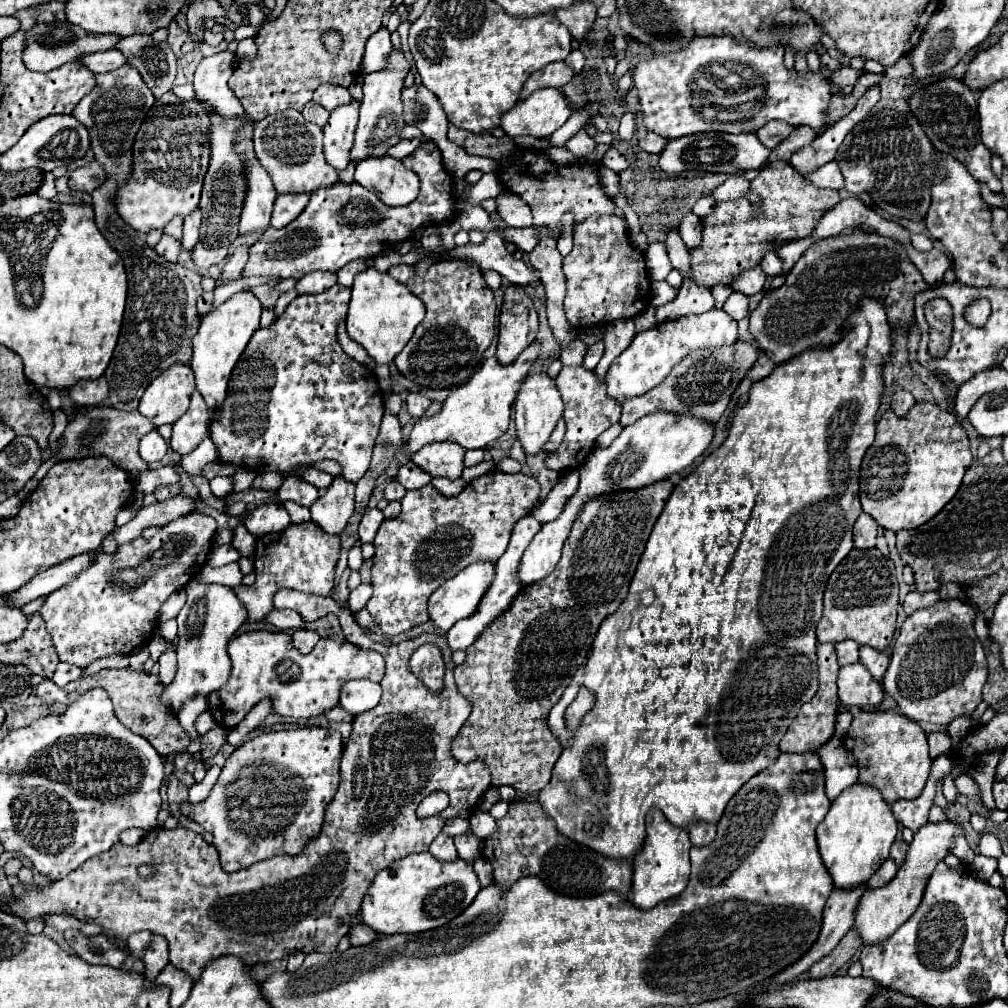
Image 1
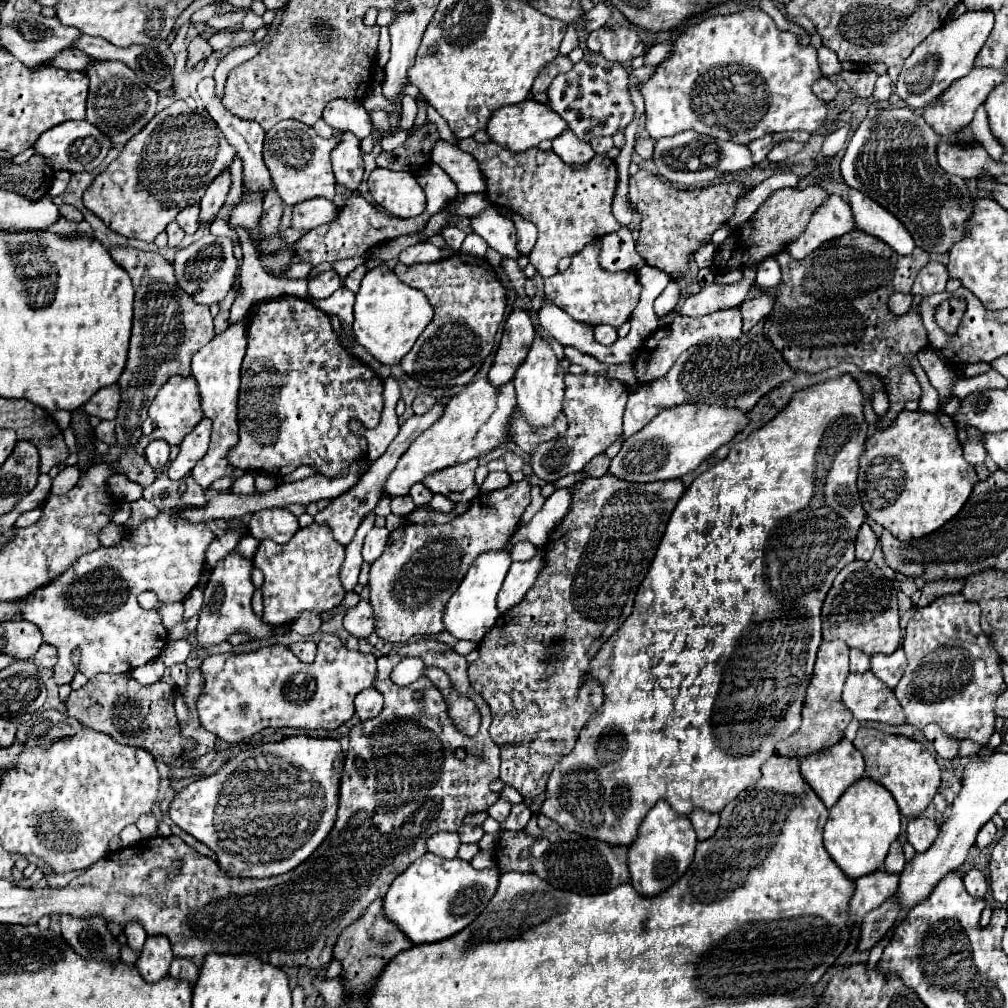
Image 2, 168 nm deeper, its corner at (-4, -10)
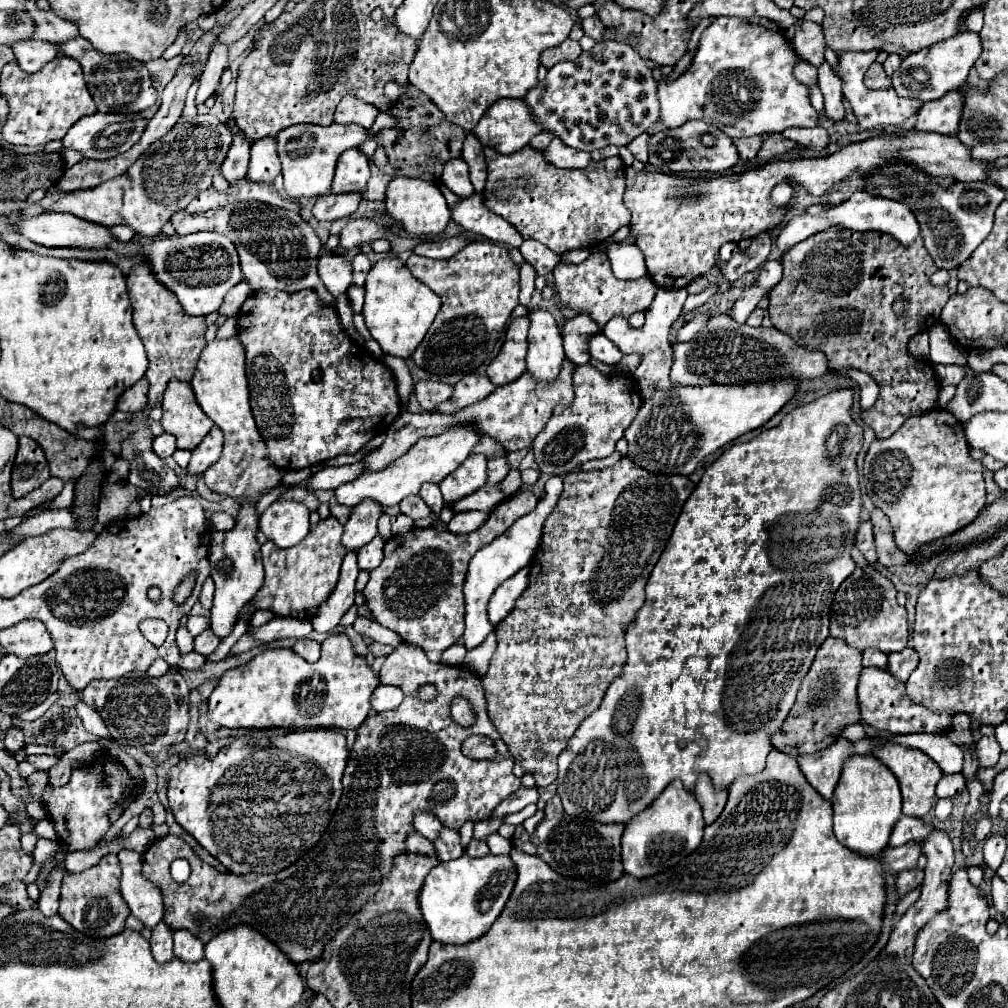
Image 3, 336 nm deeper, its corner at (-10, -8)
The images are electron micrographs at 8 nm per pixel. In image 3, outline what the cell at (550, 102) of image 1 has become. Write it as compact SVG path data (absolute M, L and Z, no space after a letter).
M499 100L487 108L473 134L483 146L501 154L511 154L529 144L541 132L541 126L531 116L523 100Z

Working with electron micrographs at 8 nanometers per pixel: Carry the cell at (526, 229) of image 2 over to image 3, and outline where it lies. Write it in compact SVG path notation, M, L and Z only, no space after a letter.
M525 240L519 248L519 252L523 254L523 258L535 268L535 272L539 276L547 276L555 266L557 262L561 260L559 254L547 250L547 246L543 246L541 242L535 242L535 240Z

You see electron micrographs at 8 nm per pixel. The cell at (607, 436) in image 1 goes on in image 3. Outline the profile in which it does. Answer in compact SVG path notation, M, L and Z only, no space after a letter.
M613 452L613 454L611 454L611 456L607 456L607 458L585 462L585 464L581 466L581 470L603 470L603 468L609 468L609 466L613 466L613 464L615 464L619 458L621 458L621 454L619 454L619 452Z

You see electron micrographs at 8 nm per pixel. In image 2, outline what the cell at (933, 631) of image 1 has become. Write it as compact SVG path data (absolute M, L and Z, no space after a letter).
M961 594L943 596L917 610L905 630L903 650L907 668L893 690L907 724L923 730L927 724L941 726L947 736L973 740L987 746L995 732L993 702L1007 686L999 668L999 654L979 626L977 604L967 602Z

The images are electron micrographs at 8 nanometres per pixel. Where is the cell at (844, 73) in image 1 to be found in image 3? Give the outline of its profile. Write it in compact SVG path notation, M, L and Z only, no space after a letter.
M799 60L799 62L795 64L795 78L797 78L799 82L803 82L805 86L811 86L811 84L817 82L817 68L811 66L811 64L805 62L805 60Z

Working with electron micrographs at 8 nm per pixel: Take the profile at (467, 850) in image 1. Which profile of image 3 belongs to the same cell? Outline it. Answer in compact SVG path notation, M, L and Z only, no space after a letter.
M489 818L489 820L481 820L481 822L475 822L473 826L473 838L477 840L485 840L489 834L497 832L497 828L503 824L503 818Z

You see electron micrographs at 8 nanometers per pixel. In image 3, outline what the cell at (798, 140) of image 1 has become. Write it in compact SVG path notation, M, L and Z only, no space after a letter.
M765 134L761 138L763 138L763 144L761 144L759 154L757 154L761 160L771 160L771 158L781 156L797 146L793 140L787 140L781 134Z

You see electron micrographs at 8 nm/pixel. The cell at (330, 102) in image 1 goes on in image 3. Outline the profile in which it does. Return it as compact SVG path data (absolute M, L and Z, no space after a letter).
M351 94L343 96L341 102L337 104L335 110L335 122L337 124L357 124L363 126L365 130L371 128L371 124L375 122L379 110L359 98L353 98Z

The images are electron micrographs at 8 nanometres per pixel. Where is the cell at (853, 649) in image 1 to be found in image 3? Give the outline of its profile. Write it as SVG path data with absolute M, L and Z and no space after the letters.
M875 648L863 650L863 666L877 666L877 668L887 668L887 654Z

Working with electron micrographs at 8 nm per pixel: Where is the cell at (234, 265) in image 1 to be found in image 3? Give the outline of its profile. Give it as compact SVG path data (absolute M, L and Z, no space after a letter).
M267 136L255 140L251 146L251 162L247 178L253 182L273 182L281 172L281 162L277 156L275 138Z

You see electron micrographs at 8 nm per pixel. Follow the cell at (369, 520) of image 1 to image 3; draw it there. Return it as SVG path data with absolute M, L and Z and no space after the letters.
M375 536L369 544L365 544L365 546L357 552L359 570L371 572L375 566L379 566L379 564L381 564L381 558L383 558L383 546L385 546L385 542L381 540L381 536Z

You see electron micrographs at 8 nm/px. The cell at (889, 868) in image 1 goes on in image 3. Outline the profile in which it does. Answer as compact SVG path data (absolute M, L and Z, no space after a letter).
M901 814L899 822L895 822L891 838L889 838L889 846L903 846L909 840L923 840L927 834L931 834L931 830L935 830L933 824L925 824L919 818L911 818Z

